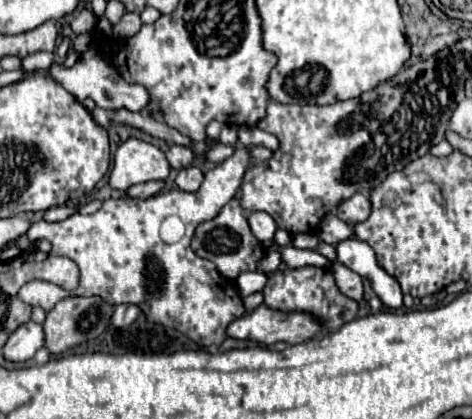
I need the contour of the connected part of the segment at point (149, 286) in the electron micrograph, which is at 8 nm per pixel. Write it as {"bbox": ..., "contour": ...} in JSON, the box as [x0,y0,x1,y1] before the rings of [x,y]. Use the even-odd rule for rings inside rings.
{"bbox":[18,147,248,345],"contour":[[[238,147],[232,157],[206,173],[202,187],[194,193],[170,189],[148,199],[108,199],[94,215],[76,213],[58,223],[32,223],[26,233],[28,239],[32,243],[36,239],[48,239],[54,255],[70,257],[80,267],[80,285],[72,293],[60,293],[58,285],[30,281],[20,289],[18,297],[48,313],[60,299],[98,295],[110,305],[138,305],[148,321],[172,327],[200,345],[222,345],[228,337],[226,327],[244,317],[246,307],[238,287],[234,285],[234,291],[226,291],[228,279],[218,273],[212,261],[200,259],[190,249],[190,239],[202,221],[214,219],[218,211],[236,197],[248,167],[248,149]],[[168,215],[178,215],[186,225],[186,235],[178,243],[164,243],[160,239],[160,223]]]}

